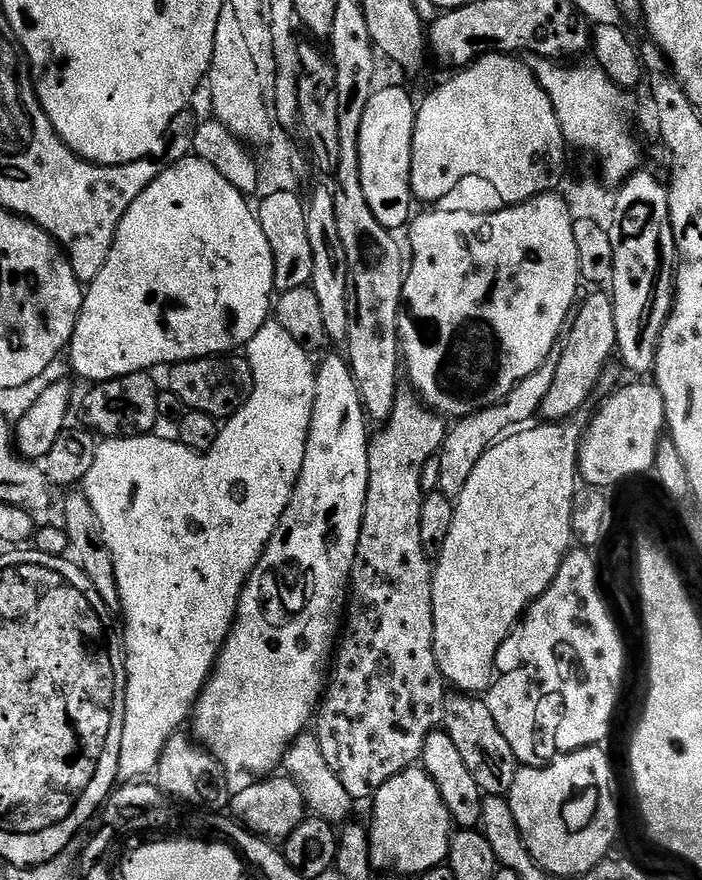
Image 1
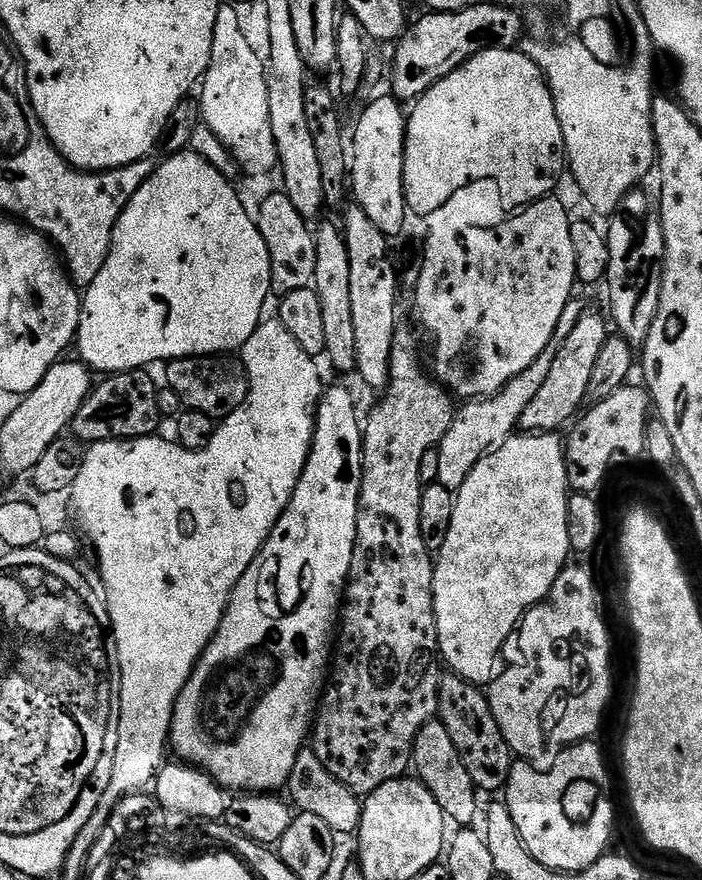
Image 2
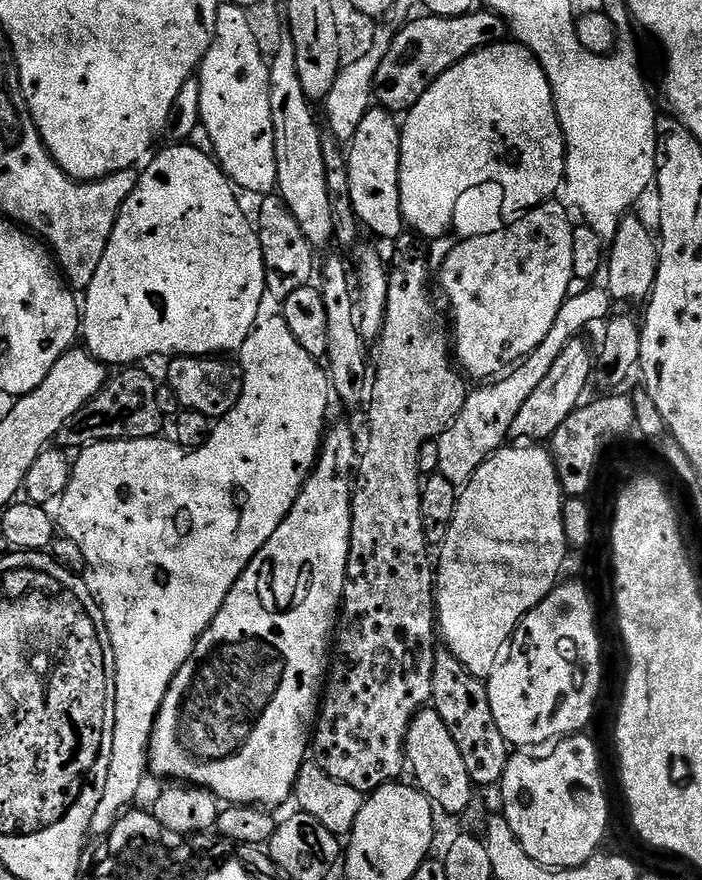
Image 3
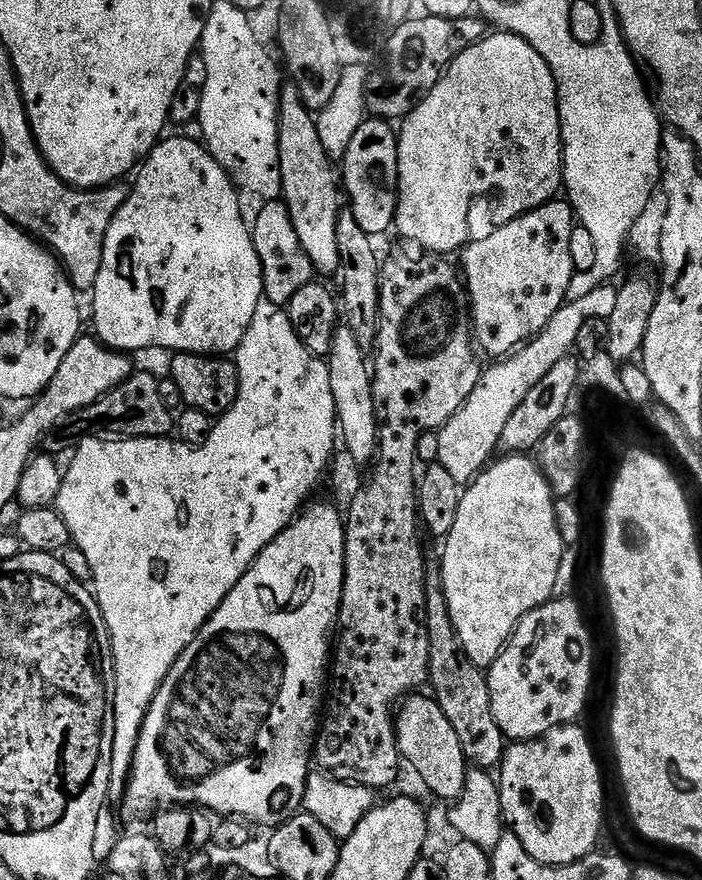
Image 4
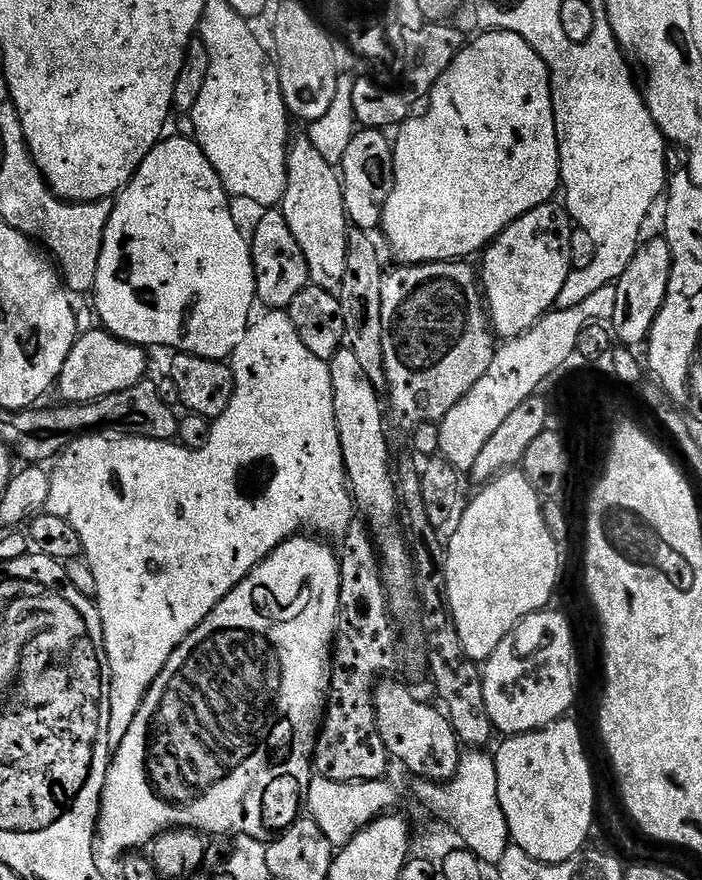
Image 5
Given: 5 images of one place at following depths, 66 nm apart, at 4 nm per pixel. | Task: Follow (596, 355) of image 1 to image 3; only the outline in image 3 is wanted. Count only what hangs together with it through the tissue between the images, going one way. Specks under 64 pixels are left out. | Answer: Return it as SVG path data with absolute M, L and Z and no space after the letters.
M577 338L569 342L558 354L558 362L554 362L550 374L542 378L538 390L530 394L526 406L518 410L518 418L514 418L511 439L516 442L548 442L551 441L554 430L570 418L570 414L579 408L578 398L589 386L594 376L594 352L583 344L583 339Z

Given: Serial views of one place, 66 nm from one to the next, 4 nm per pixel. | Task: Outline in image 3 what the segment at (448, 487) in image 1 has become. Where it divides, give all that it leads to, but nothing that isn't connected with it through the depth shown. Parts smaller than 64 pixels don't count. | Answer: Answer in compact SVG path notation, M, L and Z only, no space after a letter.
M588 286L582 292L569 295L562 310L558 310L558 318L550 334L546 334L542 346L535 348L527 360L520 361L507 374L477 387L480 388L477 392L476 389L469 391L466 406L462 406L458 418L454 418L450 427L438 437L439 473L444 475L447 481L452 482L455 488L464 489L470 478L474 478L478 466L482 466L482 462L486 462L495 452L505 447L512 434L514 418L518 418L518 410L526 406L530 394L534 394L534 390L538 390L538 386L541 385L542 378L550 374L554 362L558 362L558 354L562 354L564 347L577 339L587 324L592 324L595 320L604 322L609 319L614 301L609 296L607 287L592 287L596 286Z

